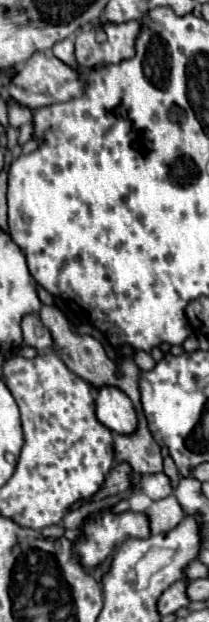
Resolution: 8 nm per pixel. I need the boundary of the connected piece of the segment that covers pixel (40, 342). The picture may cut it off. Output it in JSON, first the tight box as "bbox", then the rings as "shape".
{"bbox":[22,315,52,351],"shape":[[[26,315],[22,319],[22,337],[24,337],[24,343],[42,351],[42,349],[48,349],[52,345],[52,337],[50,337],[50,331],[46,331],[46,327],[40,323],[38,315]]]}

